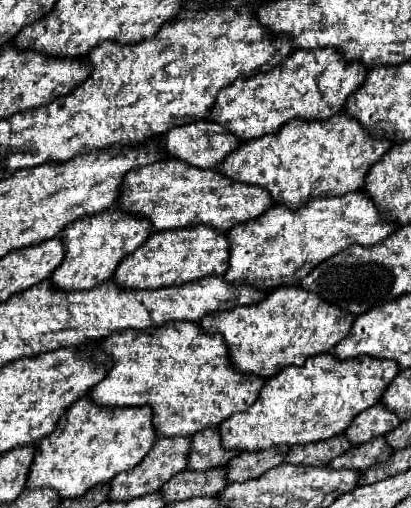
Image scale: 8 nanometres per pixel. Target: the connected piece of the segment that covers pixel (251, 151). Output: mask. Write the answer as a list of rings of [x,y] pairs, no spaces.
[[[337,113],[329,119],[291,119],[277,133],[243,141],[221,163],[221,175],[267,189],[275,203],[289,209],[299,209],[317,197],[345,195],[363,187],[367,169],[377,163],[393,143],[373,139],[357,121]]]

